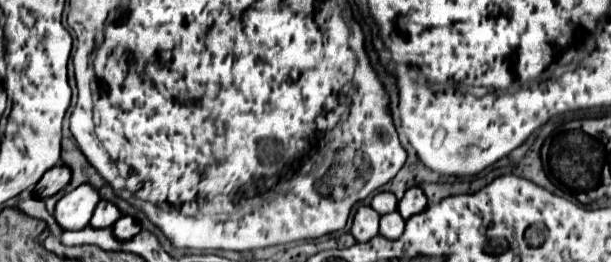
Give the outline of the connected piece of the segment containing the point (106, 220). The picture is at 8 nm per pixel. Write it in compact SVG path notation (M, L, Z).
M102 199L90 219L90 225L96 229L104 229L104 227L112 227L118 219L120 219L120 209L112 201Z

